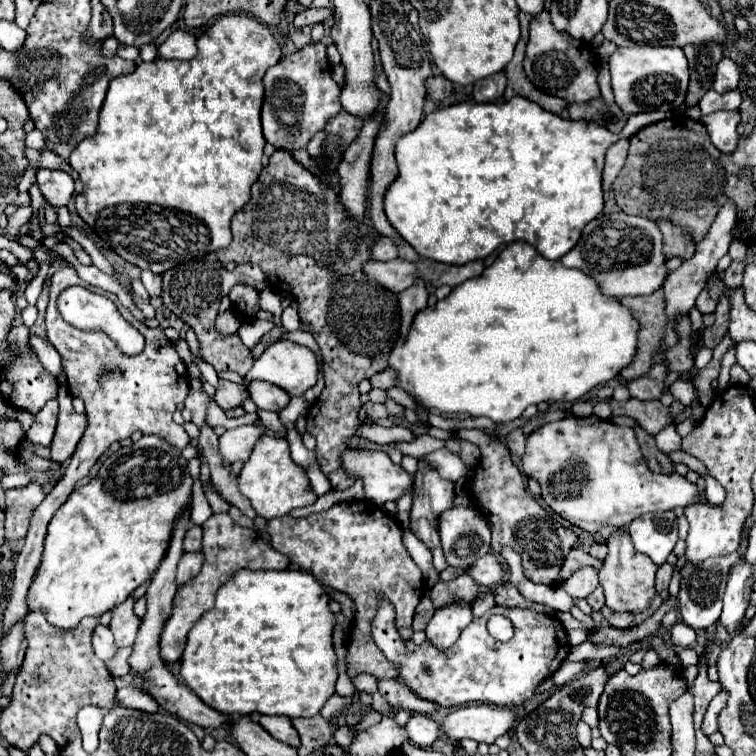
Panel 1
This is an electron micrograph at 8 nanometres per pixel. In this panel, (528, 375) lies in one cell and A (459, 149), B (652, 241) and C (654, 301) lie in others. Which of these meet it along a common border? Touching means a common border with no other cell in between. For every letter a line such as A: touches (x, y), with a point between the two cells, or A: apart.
A: touches (534, 248)
B: touches (590, 276)
C: touches (636, 333)

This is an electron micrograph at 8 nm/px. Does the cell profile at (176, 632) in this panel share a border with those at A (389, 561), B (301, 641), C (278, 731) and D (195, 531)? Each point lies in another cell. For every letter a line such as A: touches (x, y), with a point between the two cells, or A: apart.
A: touches (281, 553)
B: touches (215, 596)
C: apart
D: touches (202, 538)

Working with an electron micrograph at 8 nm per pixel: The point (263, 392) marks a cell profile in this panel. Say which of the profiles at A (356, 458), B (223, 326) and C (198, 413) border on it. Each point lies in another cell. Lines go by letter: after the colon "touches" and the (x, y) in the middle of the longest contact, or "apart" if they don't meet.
A: apart
B: apart
C: apart

